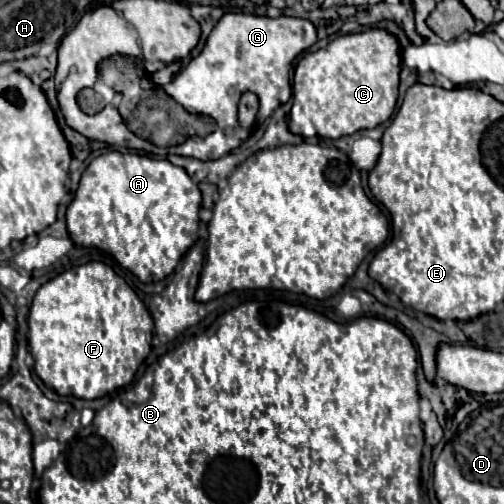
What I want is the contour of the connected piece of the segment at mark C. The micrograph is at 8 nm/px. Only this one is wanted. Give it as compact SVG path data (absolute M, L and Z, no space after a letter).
M368 29L362 33L340 35L334 41L330 41L324 49L306 53L298 61L294 71L294 105L298 103L306 119L314 123L318 137L338 139L362 129L374 129L376 125L388 121L390 115L394 113L400 85L400 67L402 53L396 35L384 29Z

